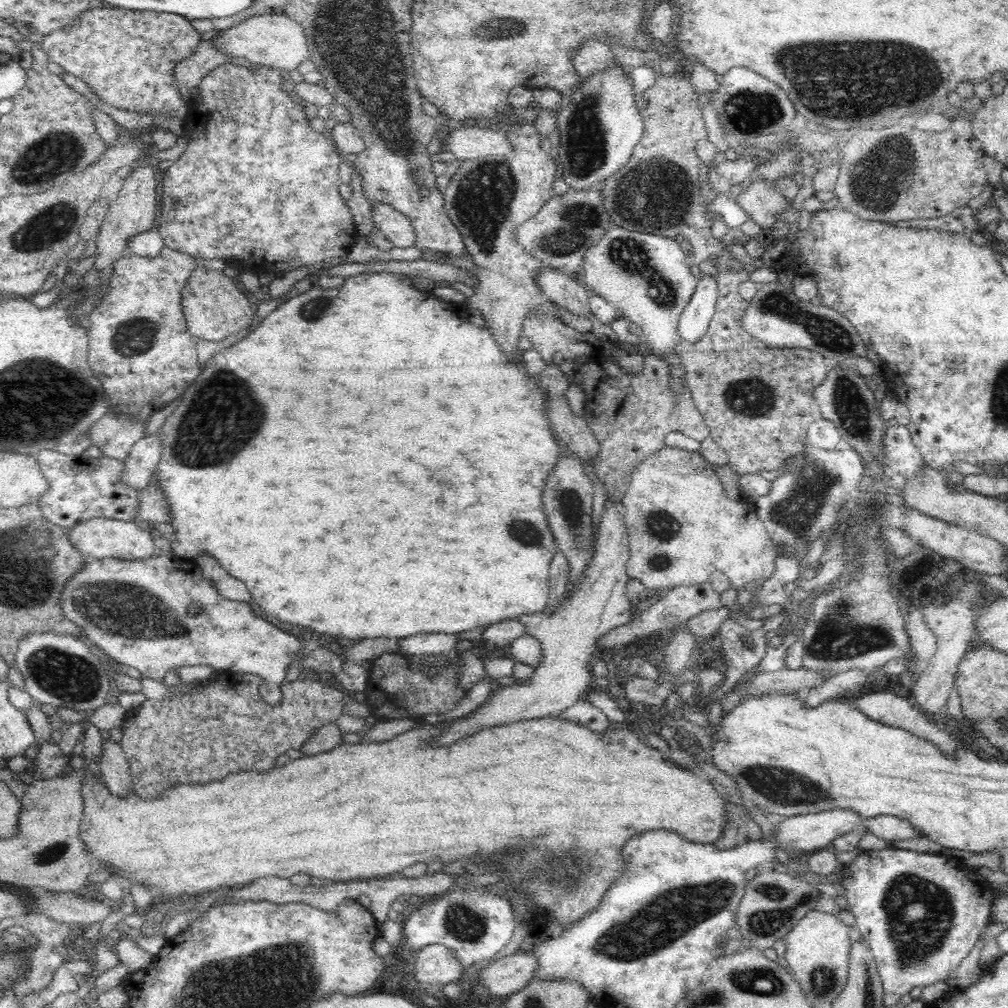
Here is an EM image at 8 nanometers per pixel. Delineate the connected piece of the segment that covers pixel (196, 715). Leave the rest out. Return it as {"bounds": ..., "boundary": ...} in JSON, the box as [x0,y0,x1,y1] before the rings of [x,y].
{"bounds":[120,671,349,800],"boundary":[[[218,671],[218,678],[207,681],[204,686],[200,688],[194,688],[190,694],[184,694],[184,696],[174,696],[174,698],[166,698],[166,700],[152,700],[148,699],[142,706],[138,708],[130,709],[126,718],[124,718],[124,724],[122,724],[122,740],[120,740],[121,748],[125,753],[125,758],[128,760],[129,768],[133,777],[133,786],[135,794],[142,799],[154,800],[158,799],[164,792],[169,789],[177,788],[184,784],[190,784],[192,786],[198,784],[212,783],[213,781],[220,781],[226,778],[226,776],[237,774],[237,772],[268,772],[275,768],[276,759],[281,755],[288,752],[290,749],[300,750],[302,743],[308,740],[323,724],[336,723],[337,718],[342,716],[342,708],[349,697],[349,694],[343,688],[334,685],[333,683],[326,682],[317,678],[315,675],[304,674],[304,679],[297,679],[291,682],[281,682],[280,690],[283,694],[283,699],[280,704],[272,705],[268,704],[263,696],[260,694],[260,686],[262,686],[262,677],[254,674],[246,674],[236,672],[235,674],[229,674],[224,671]]]}

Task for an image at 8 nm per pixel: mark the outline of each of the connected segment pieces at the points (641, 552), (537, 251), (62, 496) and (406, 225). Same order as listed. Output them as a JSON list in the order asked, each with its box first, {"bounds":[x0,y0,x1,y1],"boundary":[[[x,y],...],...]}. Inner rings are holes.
[{"bounds":[622,445,777,594],"boundary":[[[665,445],[662,450],[658,450],[656,454],[648,456],[646,460],[642,460],[642,462],[636,466],[636,470],[633,472],[629,482],[628,490],[626,490],[622,498],[624,523],[626,523],[626,533],[628,533],[629,543],[627,573],[629,578],[640,580],[649,594],[653,594],[656,590],[661,588],[668,588],[670,590],[678,586],[702,585],[709,582],[710,575],[716,571],[723,572],[731,580],[731,585],[738,591],[742,590],[746,584],[754,582],[754,580],[760,580],[760,578],[767,579],[772,576],[777,557],[776,546],[773,544],[765,524],[757,515],[752,497],[748,496],[747,499],[744,499],[744,497],[738,499],[728,496],[725,485],[723,482],[720,482],[720,477],[716,475],[714,468],[715,466],[706,461],[698,451],[689,452],[683,449],[669,447],[668,445]]]},{"bounds":[518,188,612,275],"boundary":[[[602,188],[568,190],[562,195],[553,193],[536,216],[518,226],[518,243],[542,261],[544,269],[557,269],[566,275],[581,270],[586,252],[612,228],[612,219],[604,207]]]},{"bounds":[34,450,139,530],"boundary":[[[40,450],[34,458],[38,459],[38,466],[48,481],[46,494],[38,500],[46,520],[69,530],[92,518],[126,521],[138,518],[139,490],[128,487],[120,477],[124,470],[124,461],[106,456],[93,459],[86,456],[75,458],[55,450]]]},{"bounds":[371,202,417,247],"boundary":[[[381,202],[371,204],[371,206],[373,206],[371,209],[372,222],[380,234],[390,240],[395,247],[414,247],[417,234],[412,226],[412,221],[405,214]]]}]

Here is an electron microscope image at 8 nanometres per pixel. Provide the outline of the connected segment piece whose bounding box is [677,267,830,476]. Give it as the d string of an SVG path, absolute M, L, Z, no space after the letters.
M721 267L720 272L715 276L718 284L718 299L715 308L715 314L709 324L709 329L706 335L696 342L696 344L691 344L690 346L683 345L682 348L678 348L678 355L682 359L682 366L686 369L687 386L691 391L691 397L693 398L694 405L696 409L702 415L702 419L708 425L710 431L710 437L722 447L727 455L729 456L729 465L734 473L742 476L746 473L758 473L760 470L778 470L783 466L786 460L789 460L794 455L797 455L804 448L807 440L807 432L810 424L820 420L821 416L820 408L816 403L816 399L813 397L813 392L819 384L824 382L825 376L827 375L827 370L829 369L829 361L826 360L820 353L816 351L806 350L804 348L784 348L784 349L770 349L764 342L748 335L745 328L741 325L742 317L744 317L744 312L748 308L747 302L739 294L740 284L742 282L747 282L750 279L750 273L745 269L737 271L733 268Z

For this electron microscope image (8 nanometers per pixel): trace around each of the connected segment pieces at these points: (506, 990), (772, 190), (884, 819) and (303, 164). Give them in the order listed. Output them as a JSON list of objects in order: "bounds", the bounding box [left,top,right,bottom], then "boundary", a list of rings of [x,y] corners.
[{"bounds":[480,951,536,998],"boundary":[[[516,951],[490,962],[480,970],[480,983],[492,995],[507,998],[526,988],[536,972],[536,955],[530,951]]]},{"bounds":[736,180,788,231],"boundary":[[[756,180],[736,198],[742,210],[765,231],[777,221],[778,214],[788,210],[788,200],[771,182]]]},{"bounds":[864,816,922,843],"boundary":[[[876,816],[870,820],[864,820],[864,825],[874,836],[883,838],[889,843],[894,840],[912,840],[922,836],[920,830],[909,824],[908,820],[896,816]]]},{"bounds":[157,60,358,275],"boundary":[[[230,60],[213,68],[212,72],[208,76],[204,76],[198,85],[199,101],[194,101],[189,106],[185,116],[184,132],[189,136],[186,150],[179,159],[165,170],[163,206],[157,230],[162,235],[165,246],[169,246],[182,254],[208,260],[216,260],[217,258],[222,260],[223,258],[228,265],[235,265],[240,270],[248,270],[257,275],[262,273],[282,273],[284,275],[298,268],[322,264],[324,260],[344,256],[354,246],[358,233],[352,214],[339,191],[341,179],[338,177],[338,172],[340,172],[340,163],[344,159],[338,155],[329,134],[314,131],[304,111],[305,104],[300,102],[294,94],[282,88],[282,83],[288,79],[285,73],[269,66],[252,65],[253,67],[250,69],[250,67],[246,67],[244,61],[239,63],[236,60]]]}]

